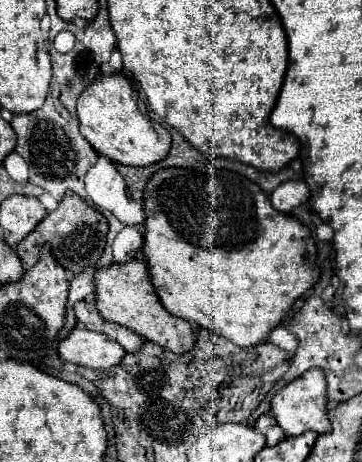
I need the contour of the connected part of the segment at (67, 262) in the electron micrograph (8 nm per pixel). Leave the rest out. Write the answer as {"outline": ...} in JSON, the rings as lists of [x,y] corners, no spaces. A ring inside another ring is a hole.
{"outline":[[[67,193],[65,199],[61,201],[59,209],[49,213],[39,225],[37,229],[25,237],[17,247],[17,255],[21,257],[25,269],[33,267],[39,261],[39,251],[45,243],[49,243],[57,255],[57,261],[63,265],[65,271],[69,271],[69,275],[79,275],[83,273],[87,267],[95,267],[99,257],[103,255],[103,247],[107,241],[107,219],[97,213],[93,207],[89,207],[81,197],[77,197],[75,193]]]}

